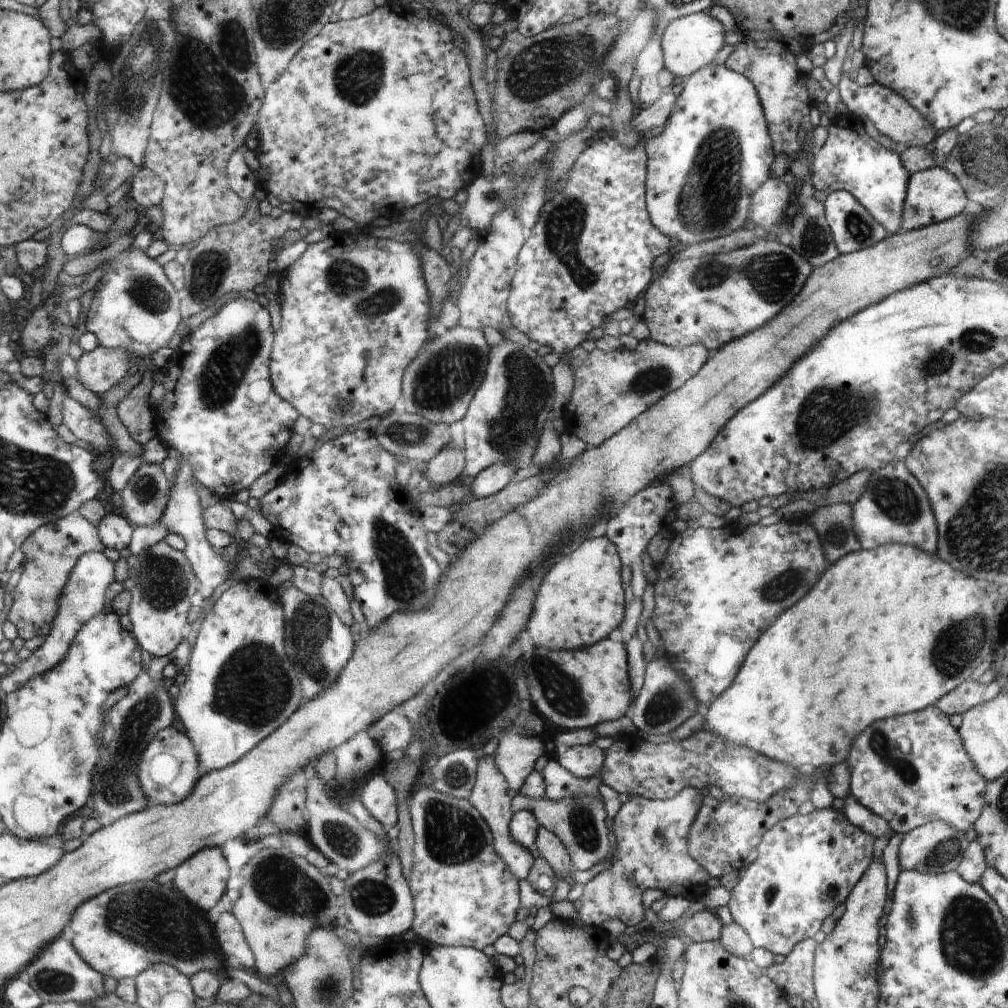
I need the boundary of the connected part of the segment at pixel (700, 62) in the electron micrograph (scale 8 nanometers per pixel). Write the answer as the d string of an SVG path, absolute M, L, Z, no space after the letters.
M706 12L686 15L672 21L664 28L659 37L663 68L668 69L676 78L684 80L712 62L714 54L724 46L724 29L722 23Z

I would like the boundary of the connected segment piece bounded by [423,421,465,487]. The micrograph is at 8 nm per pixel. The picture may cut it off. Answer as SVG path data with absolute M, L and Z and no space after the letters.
M456 421L450 426L453 438L441 450L440 454L429 462L423 472L423 478L428 480L431 487L441 487L448 483L460 481L460 474L465 469L464 442L461 437L463 426L461 421Z

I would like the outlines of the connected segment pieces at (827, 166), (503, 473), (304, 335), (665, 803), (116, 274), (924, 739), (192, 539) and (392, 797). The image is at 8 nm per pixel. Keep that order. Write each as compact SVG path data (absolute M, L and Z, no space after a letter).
M852 112L836 115L835 122L827 127L825 144L814 155L808 178L816 189L826 194L850 191L888 234L898 233L910 174L904 168L900 155L886 149L860 129L859 122L860 118Z
M508 463L490 465L484 472L477 474L471 483L471 498L484 498L496 494L508 483L512 482L515 468Z
M342 232L331 234L326 240L310 243L302 256L288 267L286 278L280 282L278 301L282 308L282 322L278 328L278 342L274 342L274 384L278 386L278 394L286 399L302 416L306 416L314 424L324 424L327 429L338 427L348 430L351 425L368 420L381 418L394 408L400 400L400 378L405 368L426 350L426 345L431 341L430 319L433 317L432 299L430 298L429 283L424 277L424 266L415 250L414 243L397 242L394 239L370 238L362 232Z
M696 788L681 790L678 798L647 799L632 795L621 804L618 814L613 818L611 836L615 845L612 864L592 878L584 886L580 897L582 906L578 911L579 919L587 925L600 927L608 918L618 918L626 926L634 926L644 916L644 906L640 892L646 888L660 888L663 894L682 896L690 901L706 892L708 872L686 852L678 852L682 842L688 842L688 830L696 820L702 796Z
M129 249L117 257L107 260L99 266L109 265L98 282L100 288L95 292L88 314L85 316L84 331L93 332L98 338L98 344L125 351L127 356L146 358L162 346L168 347L172 334L180 324L180 310L178 310L178 296L170 280L164 272L162 262L150 258L145 252Z
M935 704L928 705L922 712L906 713L878 722L874 730L866 730L866 734L854 742L854 754L849 754L846 762L851 770L850 796L870 812L885 818L895 833L905 835L932 821L945 822L966 833L982 814L987 781L974 770L958 731L950 725L949 716Z
M182 460L178 464L176 473L176 479L171 488L169 508L166 509L165 516L162 517L158 524L163 524L168 532L175 532L184 538L186 546L183 553L189 559L190 566L193 566L198 582L201 583L200 594L202 594L204 599L210 599L214 589L232 575L235 566L230 562L226 562L224 558L220 558L216 554L216 550L212 548L212 544L208 544L209 539L207 539L205 518L202 518L202 506L198 497L199 488L196 486L197 478L193 475L193 470L188 463Z
M382 775L374 778L362 788L362 802L369 813L392 834L397 824L397 794L395 788Z

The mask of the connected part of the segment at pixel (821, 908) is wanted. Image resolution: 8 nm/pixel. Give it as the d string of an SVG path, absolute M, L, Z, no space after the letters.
M832 806L815 809L807 815L796 813L778 821L758 846L758 858L748 864L748 869L731 890L727 907L733 920L748 933L754 947L769 950L773 955L792 953L801 941L818 938L818 934L822 934L822 926L834 918L834 910L849 900L849 894L873 862L872 846L876 839L873 834L854 826L842 811Z

